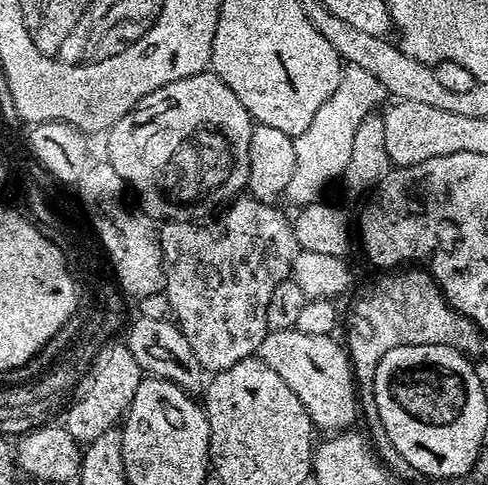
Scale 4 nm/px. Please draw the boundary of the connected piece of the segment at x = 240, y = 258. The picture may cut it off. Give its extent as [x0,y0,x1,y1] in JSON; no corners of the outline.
[158,197,301,372]

